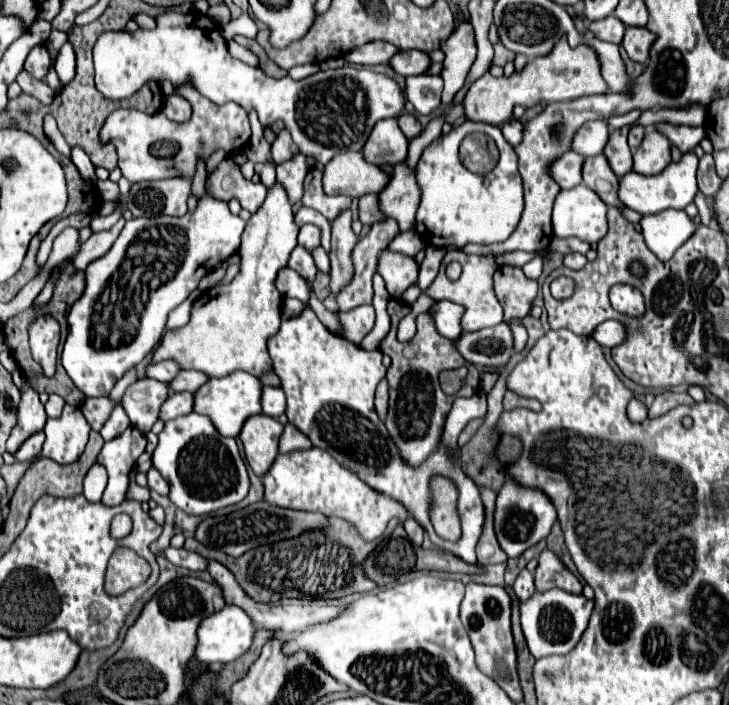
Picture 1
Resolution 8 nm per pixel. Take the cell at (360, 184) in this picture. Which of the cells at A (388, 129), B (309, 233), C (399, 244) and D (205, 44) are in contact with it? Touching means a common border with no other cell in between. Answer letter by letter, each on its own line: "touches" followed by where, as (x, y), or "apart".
A: touches (368, 161)
B: apart
C: apart
D: touches (343, 151)

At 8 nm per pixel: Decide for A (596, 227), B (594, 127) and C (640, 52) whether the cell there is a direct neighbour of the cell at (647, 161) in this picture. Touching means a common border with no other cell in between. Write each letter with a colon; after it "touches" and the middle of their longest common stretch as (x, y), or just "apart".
A: apart
B: apart
C: apart

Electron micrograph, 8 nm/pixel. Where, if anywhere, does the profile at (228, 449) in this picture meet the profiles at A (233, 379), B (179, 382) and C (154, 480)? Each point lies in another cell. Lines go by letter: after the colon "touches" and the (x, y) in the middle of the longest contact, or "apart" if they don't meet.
A: touches (213, 424)
B: apart
C: touches (163, 478)

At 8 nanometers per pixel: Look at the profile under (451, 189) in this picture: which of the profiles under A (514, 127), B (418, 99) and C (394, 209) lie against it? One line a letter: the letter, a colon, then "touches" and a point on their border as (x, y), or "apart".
A: touches (504, 137)
B: apart
C: touches (419, 198)

